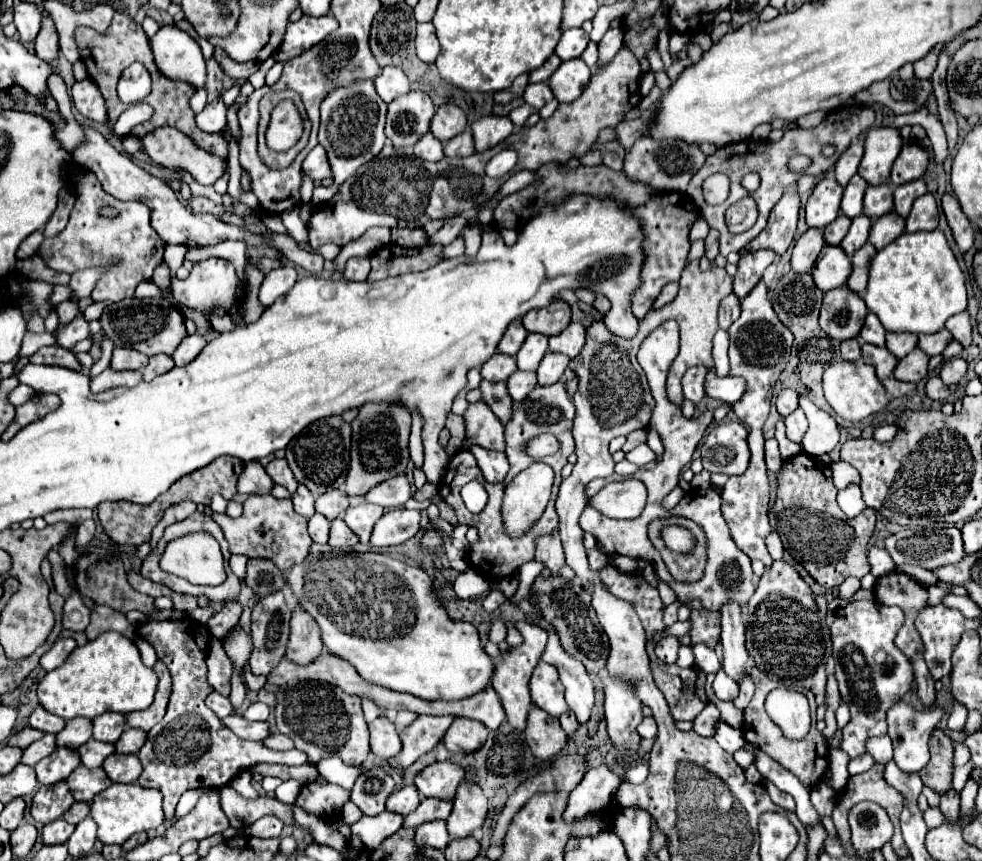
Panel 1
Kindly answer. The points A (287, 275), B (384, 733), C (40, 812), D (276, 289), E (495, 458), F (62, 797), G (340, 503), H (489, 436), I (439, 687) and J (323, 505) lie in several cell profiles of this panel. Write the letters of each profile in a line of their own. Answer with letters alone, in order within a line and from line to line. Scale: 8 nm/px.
A D
B
C F
E
G J
H
I

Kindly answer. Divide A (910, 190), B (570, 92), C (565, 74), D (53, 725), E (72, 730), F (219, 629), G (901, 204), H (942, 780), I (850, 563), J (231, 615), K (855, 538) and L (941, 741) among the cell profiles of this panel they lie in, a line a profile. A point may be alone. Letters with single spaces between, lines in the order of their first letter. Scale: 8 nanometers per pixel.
A G
B C
D
E
F J
H L
I K

